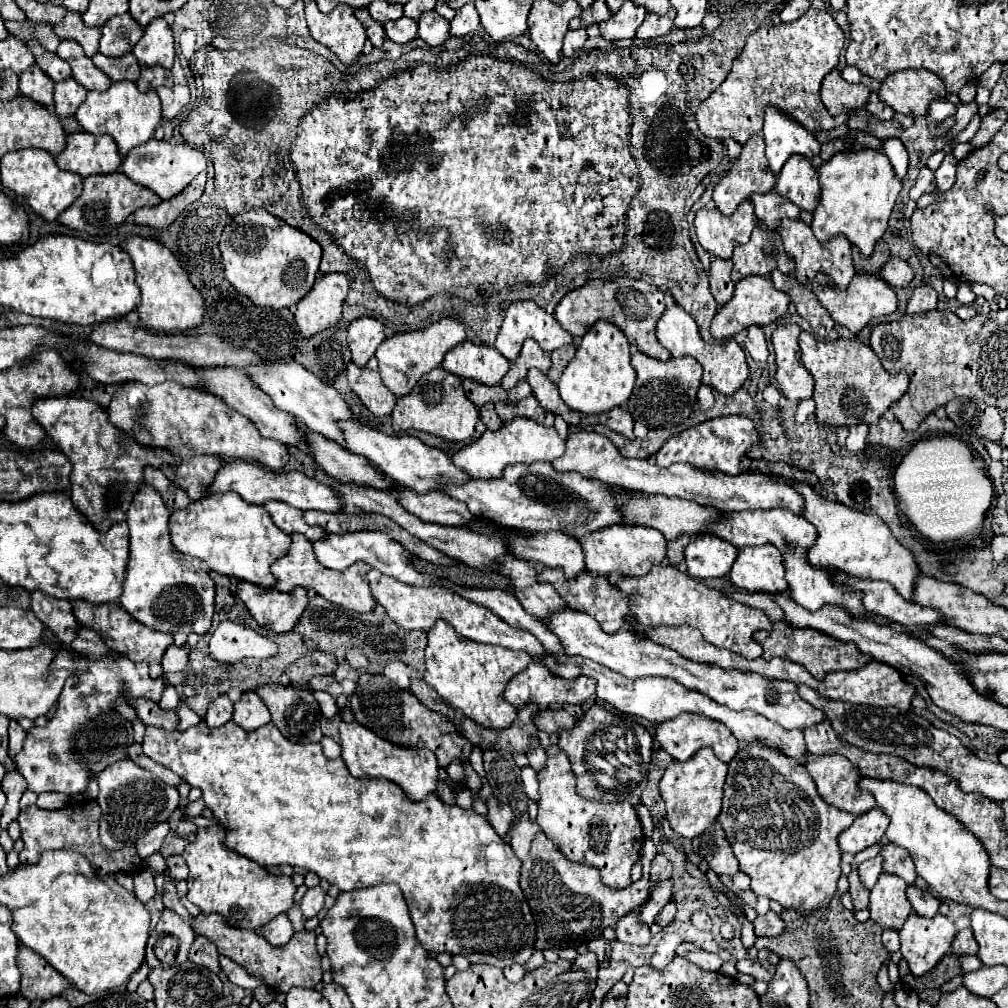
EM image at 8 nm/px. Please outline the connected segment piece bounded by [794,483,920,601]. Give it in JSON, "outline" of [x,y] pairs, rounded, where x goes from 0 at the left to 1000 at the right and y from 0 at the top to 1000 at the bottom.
{"outline":[[[788,479],[790,487],[798,493],[798,515],[804,517],[812,527],[812,537],[802,547],[802,557],[808,563],[821,564],[837,564],[837,568],[845,568],[845,572],[861,572],[861,576],[881,576],[889,586],[895,588],[897,594],[905,594],[907,574],[913,568],[907,559],[905,549],[889,537],[879,519],[867,509],[853,509],[845,503],[835,501],[833,497],[823,497],[806,487],[800,479]]]}

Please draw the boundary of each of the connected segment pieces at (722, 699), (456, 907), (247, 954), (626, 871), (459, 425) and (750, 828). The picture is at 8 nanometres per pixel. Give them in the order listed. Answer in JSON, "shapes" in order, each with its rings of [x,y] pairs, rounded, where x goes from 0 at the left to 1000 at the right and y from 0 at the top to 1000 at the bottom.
{"shapes":[[[[560,604],[556,608],[548,610],[548,616],[544,618],[544,624],[554,630],[556,638],[560,640],[560,646],[563,650],[575,650],[581,654],[587,654],[589,658],[595,658],[611,668],[617,668],[619,672],[665,672],[673,678],[677,678],[683,684],[690,684],[710,697],[722,699],[728,705],[746,703],[764,715],[772,717],[778,723],[798,723],[804,719],[810,719],[817,713],[817,707],[798,693],[794,693],[790,680],[782,676],[766,676],[762,672],[754,672],[752,668],[734,668],[724,664],[712,664],[712,660],[694,660],[692,656],[679,656],[675,648],[667,648],[667,644],[659,644],[659,640],[651,640],[643,634],[633,634],[629,626],[623,622],[601,628],[595,624],[593,616],[589,612],[583,612],[569,604]]],[[[226,715],[222,719],[218,719],[216,723],[208,723],[204,717],[196,717],[192,721],[187,721],[185,725],[165,725],[165,723],[155,723],[155,721],[145,721],[145,729],[143,729],[143,737],[141,743],[147,751],[151,751],[155,757],[163,759],[165,763],[173,765],[175,769],[179,769],[187,779],[200,783],[200,793],[204,797],[206,803],[212,805],[212,811],[224,820],[226,828],[224,828],[224,838],[228,842],[234,842],[238,848],[244,848],[246,852],[254,854],[260,860],[268,860],[268,858],[290,858],[290,860],[300,860],[304,864],[312,864],[315,866],[315,870],[323,872],[325,876],[331,876],[337,884],[351,884],[351,882],[359,882],[359,880],[371,880],[371,878],[379,878],[379,876],[391,876],[399,882],[403,896],[405,896],[405,904],[413,922],[413,932],[417,934],[417,938],[427,943],[427,945],[448,945],[448,947],[458,947],[462,949],[466,955],[484,955],[490,959],[504,959],[508,955],[520,957],[524,955],[524,951],[530,945],[530,930],[532,930],[532,916],[526,904],[526,898],[516,882],[516,862],[518,862],[518,854],[508,846],[508,840],[504,838],[504,834],[500,834],[484,816],[484,813],[480,809],[470,807],[468,803],[458,803],[454,799],[444,799],[440,797],[433,787],[425,787],[425,791],[421,795],[409,795],[407,791],[401,791],[401,785],[395,779],[389,779],[389,775],[381,775],[381,773],[353,773],[345,767],[345,763],[341,763],[341,755],[339,753],[325,753],[319,747],[319,739],[317,737],[308,737],[308,739],[298,739],[298,737],[288,737],[286,733],[282,733],[278,729],[278,725],[274,723],[274,719],[266,717],[258,723],[252,725],[242,725],[236,719],[232,719],[232,715]]],[[[214,906],[194,910],[192,912],[192,924],[196,928],[206,930],[216,939],[218,947],[224,947],[230,953],[242,957],[246,961],[246,965],[260,969],[268,981],[284,985],[290,977],[313,979],[313,975],[319,971],[319,949],[313,943],[313,926],[312,924],[292,926],[292,930],[284,938],[272,939],[256,924],[226,920],[222,910],[218,910]]],[[[554,745],[544,751],[542,759],[534,765],[536,793],[534,793],[534,811],[532,816],[554,842],[565,852],[587,858],[595,862],[597,874],[607,882],[619,882],[627,878],[625,860],[633,854],[639,828],[629,801],[623,795],[617,797],[589,797],[571,787],[571,771],[567,767],[563,749]]],[[[433,364],[427,370],[423,370],[411,382],[411,386],[405,392],[395,394],[395,400],[389,408],[391,428],[413,426],[413,428],[429,430],[429,432],[444,436],[444,438],[462,438],[462,436],[466,436],[468,430],[470,430],[472,418],[474,418],[474,404],[468,402],[468,398],[464,398],[462,390],[458,386],[456,374],[444,370],[438,364]]],[[[740,739],[736,743],[736,749],[730,749],[722,757],[718,797],[712,814],[722,830],[722,836],[728,842],[728,848],[734,850],[734,864],[738,864],[746,872],[746,884],[750,888],[760,888],[766,894],[772,894],[778,902],[788,904],[821,900],[825,888],[829,886],[829,874],[833,870],[833,842],[839,846],[857,844],[859,840],[873,836],[881,820],[881,811],[871,801],[847,813],[843,807],[821,799],[812,789],[810,779],[798,759],[790,759],[790,755],[778,751],[776,747],[766,747],[766,743],[758,743],[758,739]]]]}

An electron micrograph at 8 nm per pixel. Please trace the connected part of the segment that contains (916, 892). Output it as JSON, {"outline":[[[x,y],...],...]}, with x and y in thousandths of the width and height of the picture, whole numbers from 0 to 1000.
{"outline":[[[901,880],[899,884],[903,896],[905,896],[905,904],[915,908],[915,910],[925,910],[931,906],[933,894],[923,886],[923,884],[915,884],[911,880]]]}

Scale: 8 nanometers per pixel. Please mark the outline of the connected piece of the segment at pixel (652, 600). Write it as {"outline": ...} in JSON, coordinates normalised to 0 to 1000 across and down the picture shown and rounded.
{"outline":[[[665,559],[649,561],[639,572],[625,572],[617,570],[613,576],[613,582],[619,588],[625,588],[625,610],[639,622],[647,620],[661,620],[661,622],[675,622],[685,620],[696,628],[696,632],[710,640],[724,644],[740,654],[752,654],[756,652],[756,642],[752,636],[748,636],[748,626],[766,624],[764,614],[748,602],[742,602],[738,598],[732,598],[718,590],[712,584],[704,584],[698,578],[687,574],[681,568],[675,568],[673,563]]]}

